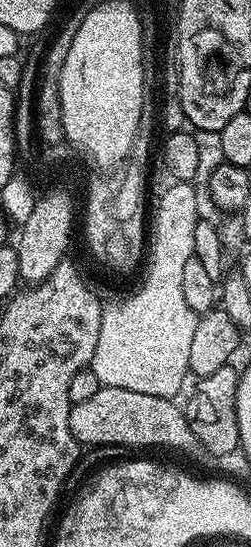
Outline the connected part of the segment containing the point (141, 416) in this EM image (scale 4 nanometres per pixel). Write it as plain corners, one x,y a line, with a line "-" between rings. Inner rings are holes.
99,385
92,400
71,406
68,424
72,428
72,436
76,436
83,447
171,446
174,450
182,450
194,442
194,433
190,431
183,407
175,399
128,392
128,388

